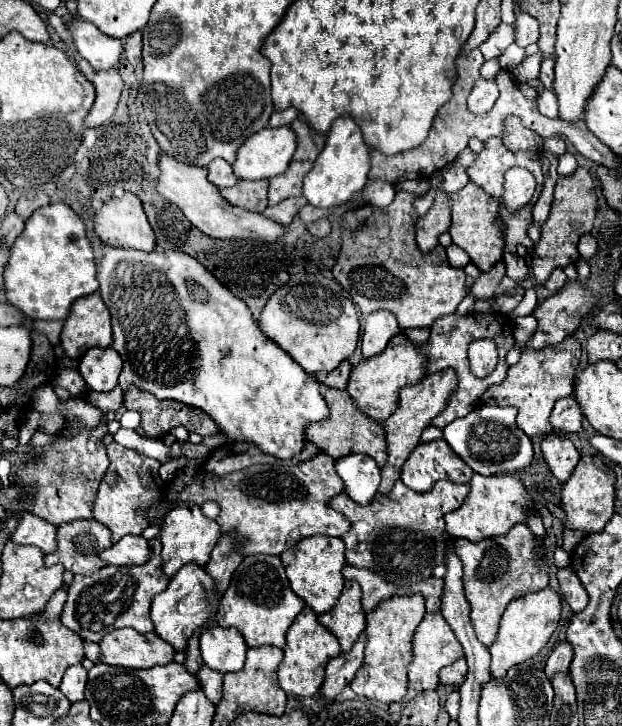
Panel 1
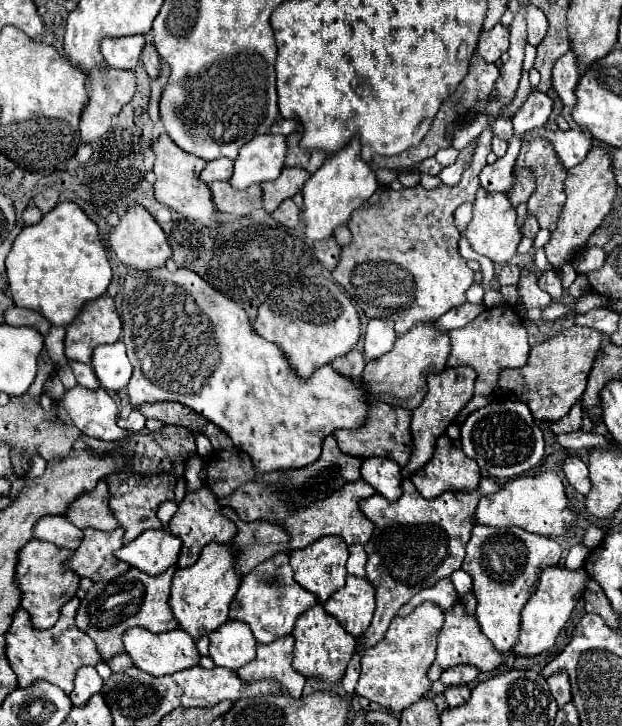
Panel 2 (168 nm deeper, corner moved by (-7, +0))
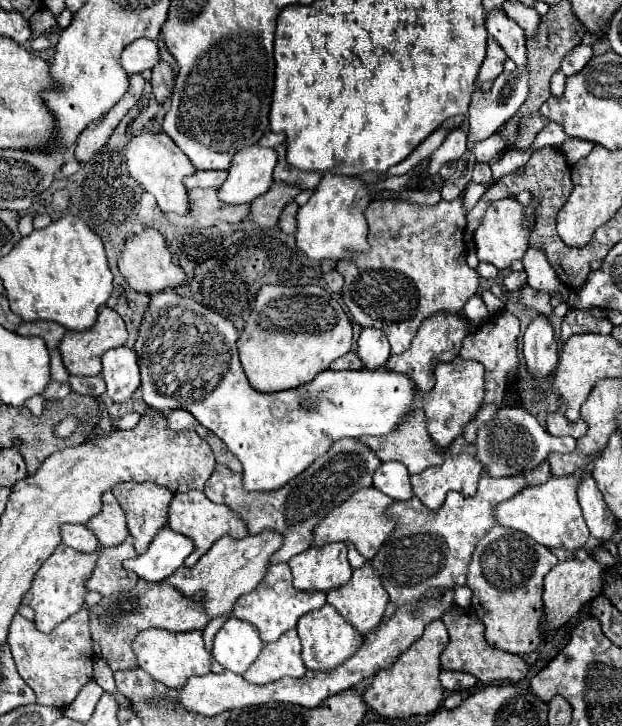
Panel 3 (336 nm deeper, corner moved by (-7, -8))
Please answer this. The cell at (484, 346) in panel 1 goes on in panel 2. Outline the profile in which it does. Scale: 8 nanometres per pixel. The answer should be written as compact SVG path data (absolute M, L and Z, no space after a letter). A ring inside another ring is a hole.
M571 326L569 330L559 332L545 342L539 342L535 348L531 348L529 360L523 368L505 370L501 374L499 386L503 390L503 396L509 400L525 402L531 408L535 420L555 422L563 418L569 408L581 400L587 386L589 370L595 358L601 354L603 344L605 336L601 332L583 326Z

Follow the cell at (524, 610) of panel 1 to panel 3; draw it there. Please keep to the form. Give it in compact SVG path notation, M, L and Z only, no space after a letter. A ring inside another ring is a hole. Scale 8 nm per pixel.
M591 554L587 560L579 562L575 558L569 558L565 562L559 562L547 576L545 576L545 584L543 584L543 620L541 620L541 630L543 634L561 628L565 622L569 622L569 618L573 618L585 602L593 600L595 596L601 594L601 586L603 586L603 572L605 566L599 564Z

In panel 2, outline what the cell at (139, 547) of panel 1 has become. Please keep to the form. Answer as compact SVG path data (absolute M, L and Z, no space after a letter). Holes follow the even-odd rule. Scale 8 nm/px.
M157 528L143 532L137 540L117 550L115 556L133 568L139 568L141 572L155 576L177 562L179 548L181 540L177 536L173 536L169 530Z

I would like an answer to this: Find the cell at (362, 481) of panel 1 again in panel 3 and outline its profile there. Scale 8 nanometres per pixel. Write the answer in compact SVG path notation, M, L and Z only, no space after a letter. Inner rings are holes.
M383 462L373 472L373 486L397 502L409 500L413 496L409 472L401 462Z

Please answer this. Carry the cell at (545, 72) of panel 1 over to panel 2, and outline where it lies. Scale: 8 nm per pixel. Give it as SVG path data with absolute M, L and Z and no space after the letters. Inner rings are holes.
M569 50L565 56L561 56L553 66L553 88L563 100L565 106L575 104L575 86L581 78L581 68L577 62L577 56L573 50Z

